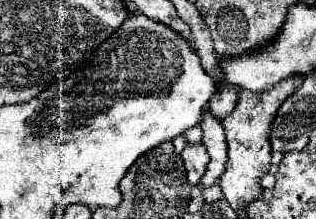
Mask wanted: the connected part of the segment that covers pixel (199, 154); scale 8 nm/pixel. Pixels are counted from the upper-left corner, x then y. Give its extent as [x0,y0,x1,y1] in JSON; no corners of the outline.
[182,143,210,185]

